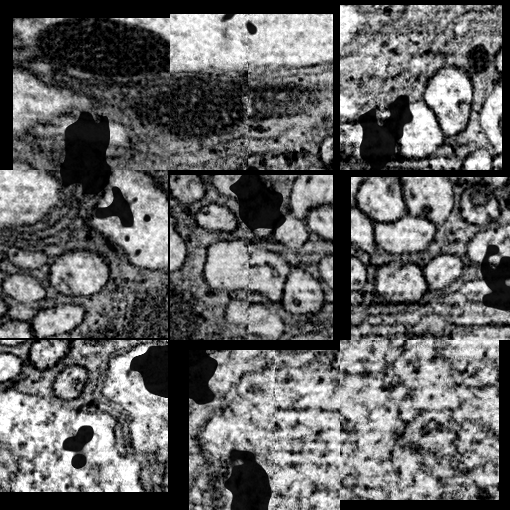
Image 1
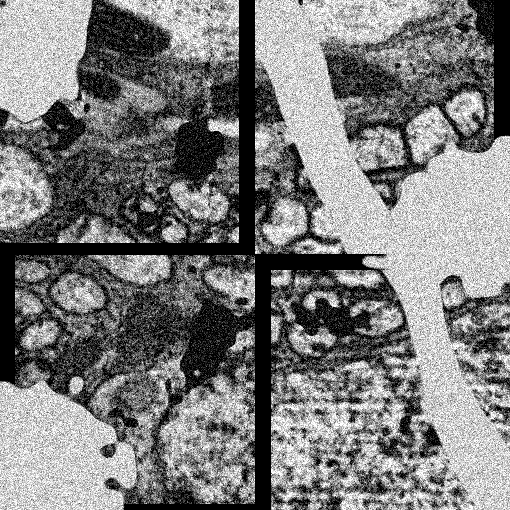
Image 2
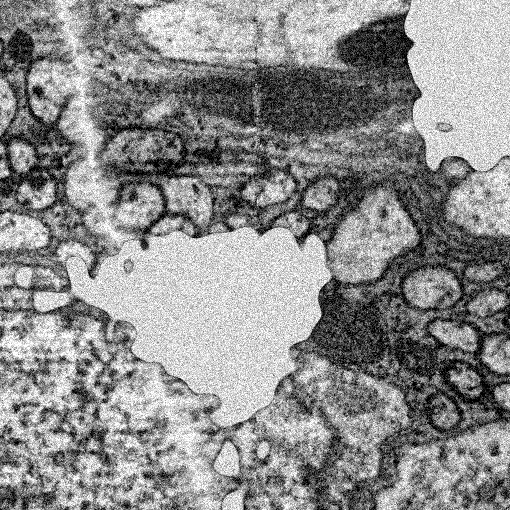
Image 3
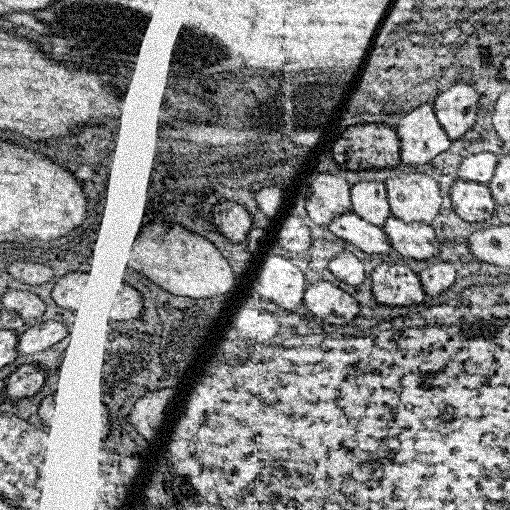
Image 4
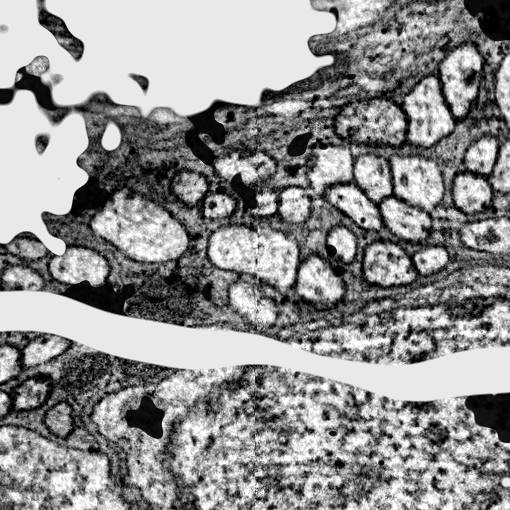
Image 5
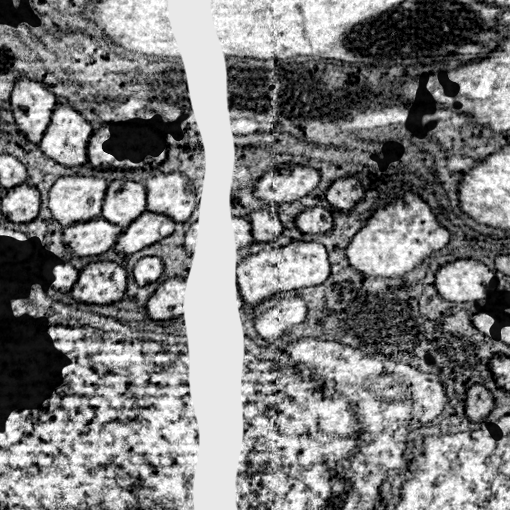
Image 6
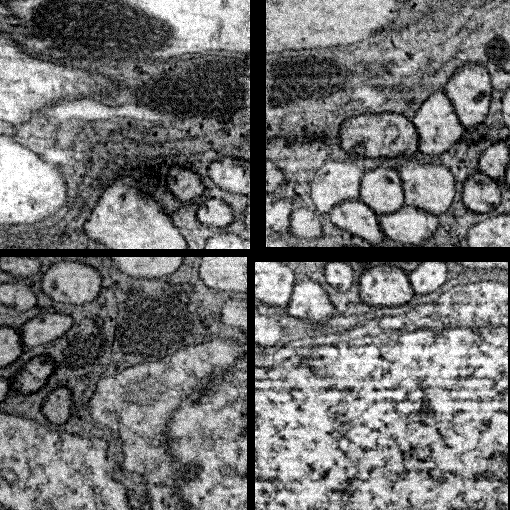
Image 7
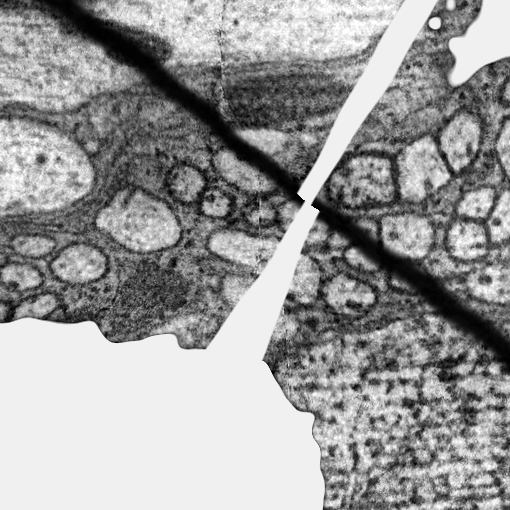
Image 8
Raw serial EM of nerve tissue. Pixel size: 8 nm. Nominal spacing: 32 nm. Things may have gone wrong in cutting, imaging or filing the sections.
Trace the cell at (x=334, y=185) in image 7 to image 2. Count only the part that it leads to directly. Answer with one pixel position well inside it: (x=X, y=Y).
(x=288, y=219)

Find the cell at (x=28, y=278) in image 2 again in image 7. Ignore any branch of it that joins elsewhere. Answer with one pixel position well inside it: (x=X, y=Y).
(x=20, y=267)

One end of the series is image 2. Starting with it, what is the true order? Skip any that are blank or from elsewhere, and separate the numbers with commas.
2, 8, 4, 5, 6, 7, 3, 1

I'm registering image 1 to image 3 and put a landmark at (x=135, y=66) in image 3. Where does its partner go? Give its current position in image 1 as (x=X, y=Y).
(x=369, y=61)

